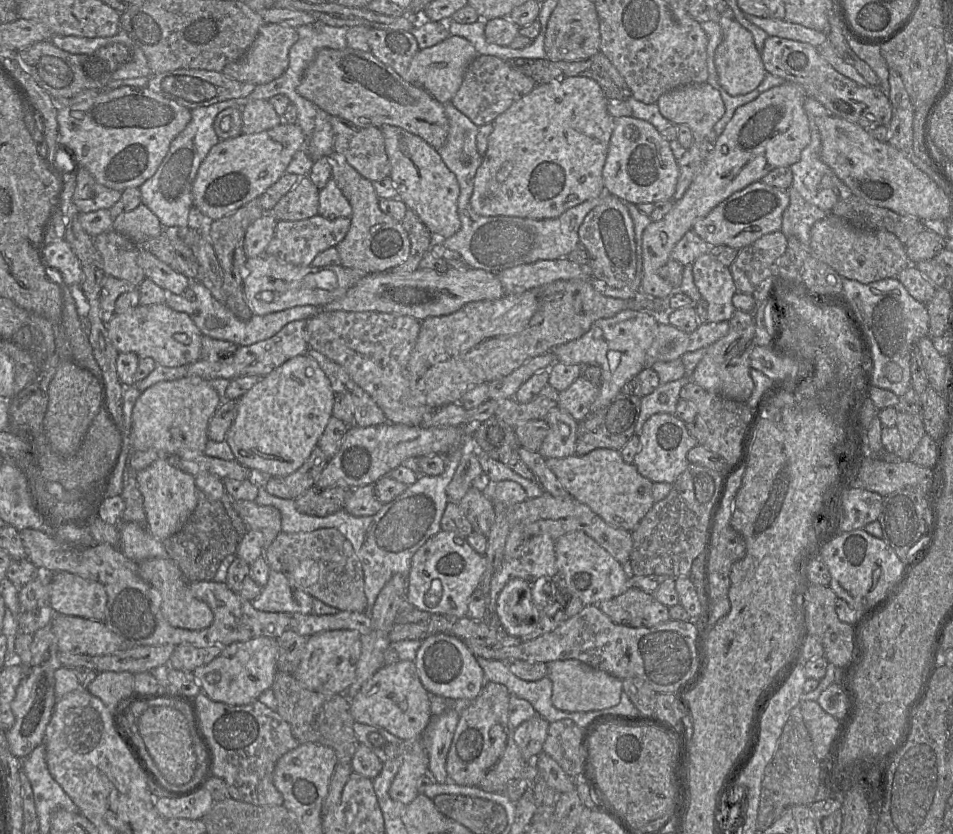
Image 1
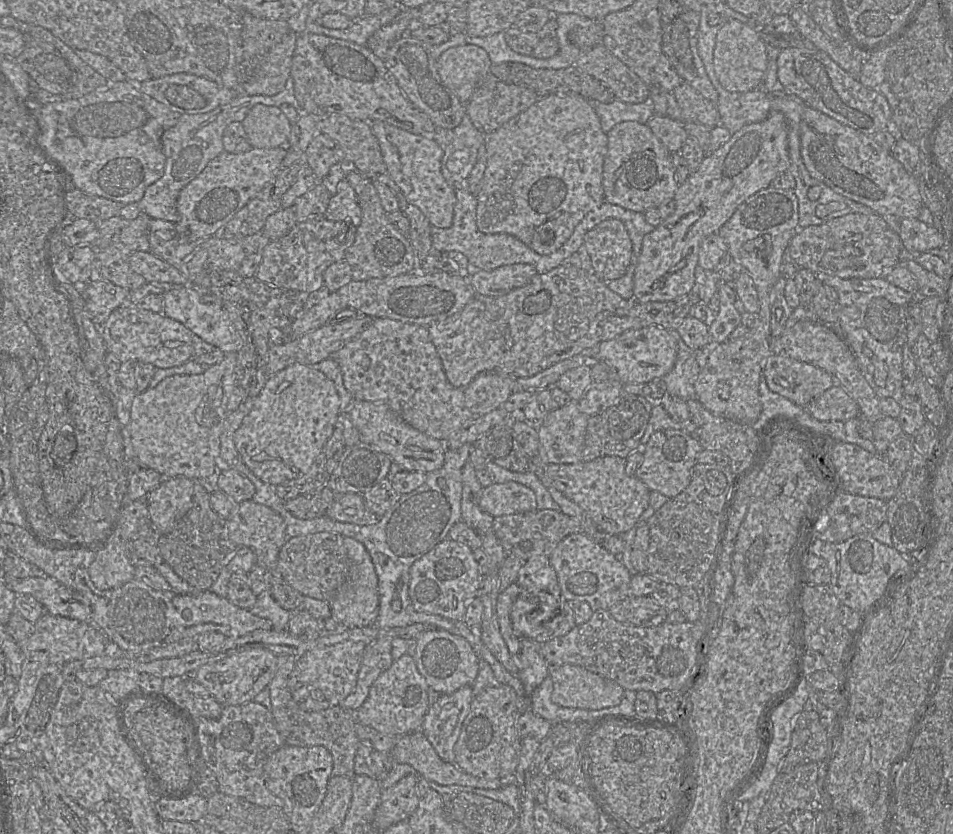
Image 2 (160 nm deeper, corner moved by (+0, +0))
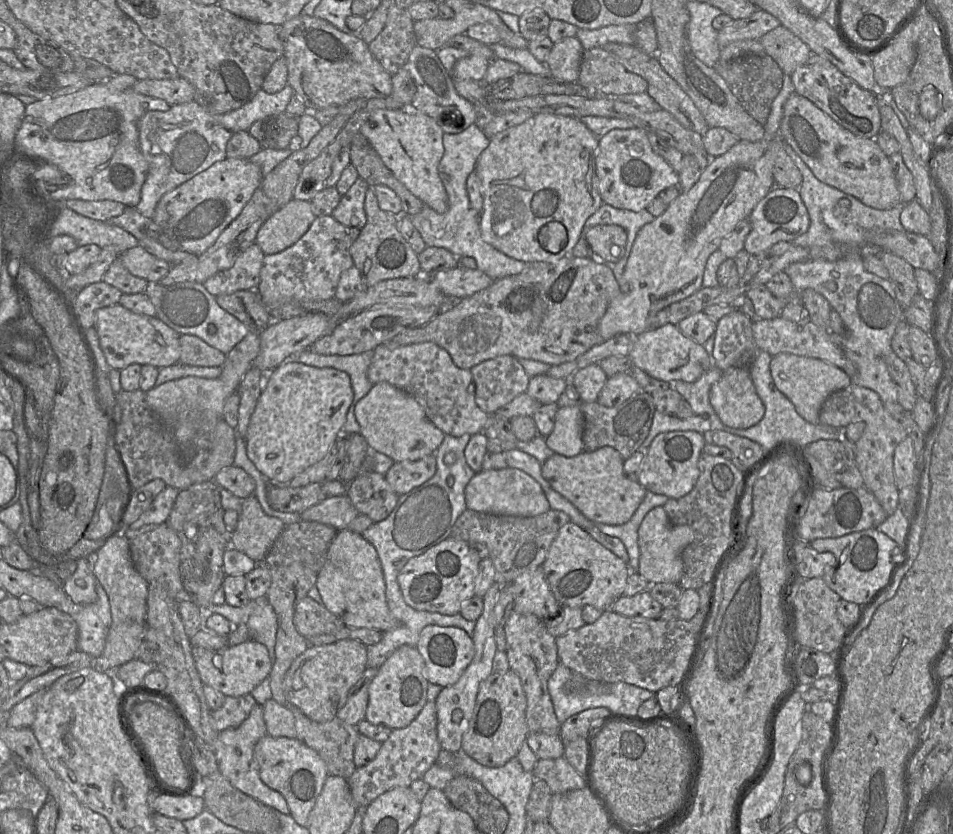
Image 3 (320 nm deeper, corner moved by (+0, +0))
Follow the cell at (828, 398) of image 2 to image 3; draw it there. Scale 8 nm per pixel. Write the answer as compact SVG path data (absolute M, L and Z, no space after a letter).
M851 383L828 396L820 409L819 422L841 430L854 422L865 423L862 435L854 443L856 464L864 487L875 496L885 513L892 515L899 507L899 490L895 483L893 467L894 450L908 437L901 421L894 419L887 412L876 392Z

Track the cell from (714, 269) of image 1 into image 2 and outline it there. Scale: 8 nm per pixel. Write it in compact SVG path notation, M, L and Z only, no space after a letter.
M718 280L716 293L719 297L719 311L709 325L709 334L712 342L720 344L728 340L733 330L741 324L741 314L734 306L737 296L731 283Z

